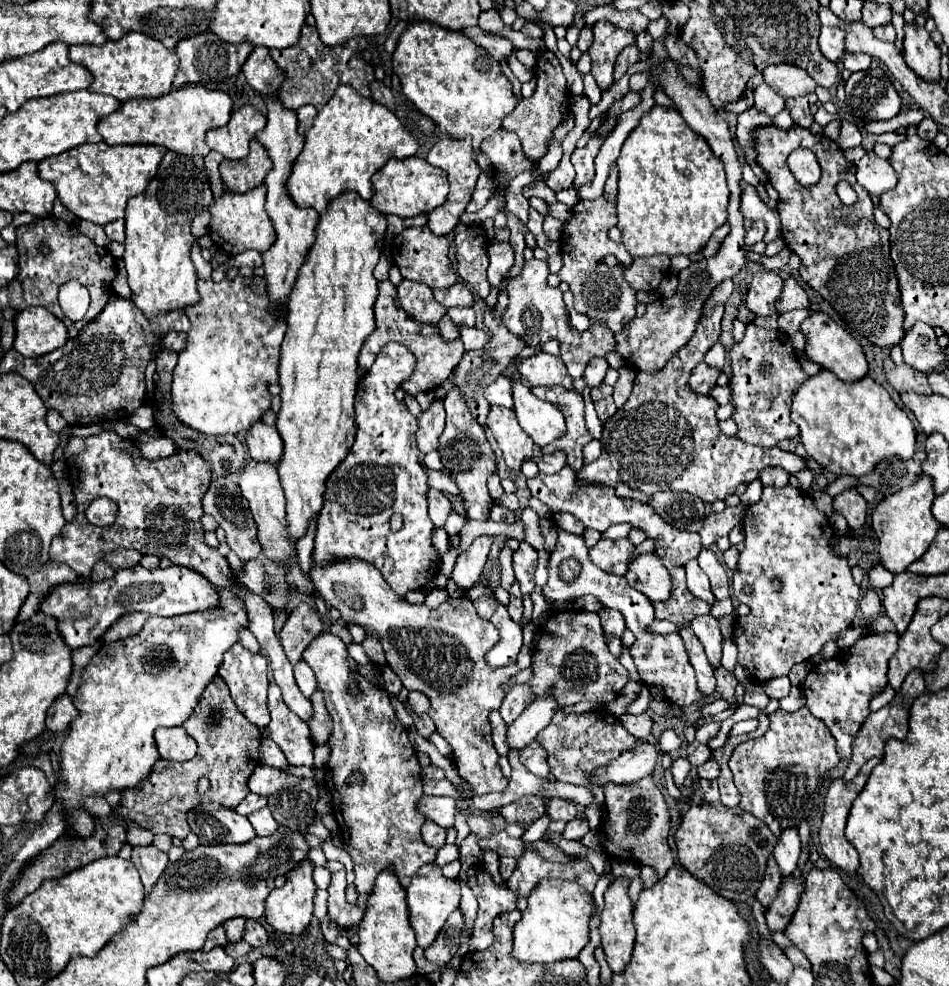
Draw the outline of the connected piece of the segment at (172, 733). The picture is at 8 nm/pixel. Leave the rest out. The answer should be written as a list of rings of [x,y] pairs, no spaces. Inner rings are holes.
[[[160,727],[154,737],[162,759],[182,763],[196,755],[196,741],[184,731],[184,727]]]

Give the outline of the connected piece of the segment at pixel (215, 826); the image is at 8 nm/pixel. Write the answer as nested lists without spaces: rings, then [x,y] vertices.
[[[202,803],[188,811],[188,825],[198,835],[200,845],[246,843],[256,837],[246,817],[216,803]]]

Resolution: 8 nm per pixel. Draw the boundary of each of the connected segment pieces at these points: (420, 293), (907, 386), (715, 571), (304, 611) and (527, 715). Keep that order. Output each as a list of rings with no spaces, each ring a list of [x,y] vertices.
[[[404,279],[398,285],[398,301],[408,317],[412,317],[416,323],[436,325],[446,313],[446,309],[432,297],[430,287],[424,283]]]
[[[890,357],[884,359],[884,373],[888,383],[898,391],[916,391],[922,395],[930,395],[932,389],[928,385],[928,379],[924,373],[920,373],[918,369],[912,369],[910,365],[894,365]]]
[[[702,549],[698,555],[698,563],[702,571],[710,577],[710,589],[716,599],[728,599],[730,597],[730,585],[728,585],[728,573],[724,565],[718,561],[716,553],[710,549]]]
[[[300,603],[292,609],[286,625],[280,631],[280,643],[292,665],[302,659],[304,649],[322,629],[324,625],[318,611],[312,609],[308,603]]]
[[[552,695],[548,697],[536,697],[528,709],[508,727],[508,743],[510,747],[522,749],[524,745],[532,743],[536,735],[550,723],[554,713],[558,711],[558,705]]]

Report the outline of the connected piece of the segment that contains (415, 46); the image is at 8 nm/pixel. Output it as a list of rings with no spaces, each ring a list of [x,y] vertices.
[[[412,21],[398,37],[396,51],[392,53],[392,69],[400,77],[404,95],[416,105],[416,109],[420,113],[430,117],[442,133],[446,133],[454,139],[466,139],[466,137],[472,139],[478,167],[482,169],[482,173],[490,173],[492,167],[488,165],[488,159],[480,153],[480,143],[486,137],[490,137],[496,129],[500,129],[502,119],[506,115],[510,115],[518,103],[512,93],[512,85],[506,79],[506,75],[502,73],[498,61],[494,57],[490,57],[474,41],[464,37],[462,31],[448,31],[430,21]]]

